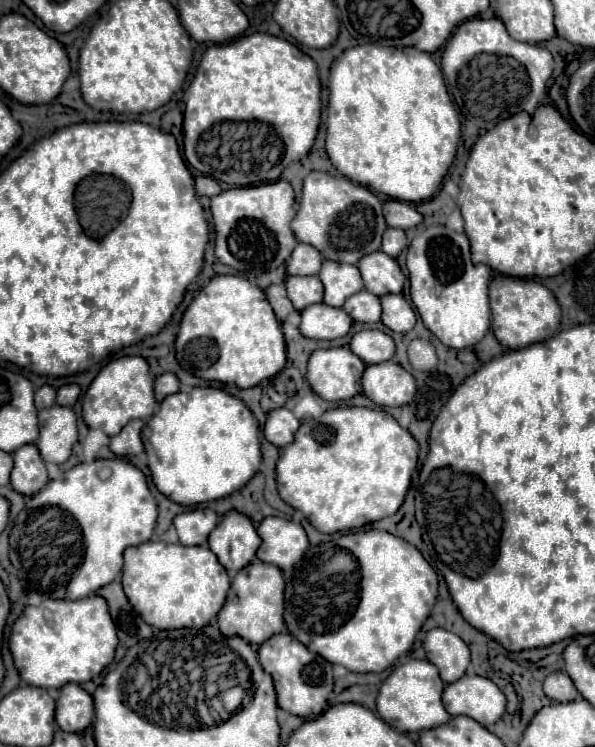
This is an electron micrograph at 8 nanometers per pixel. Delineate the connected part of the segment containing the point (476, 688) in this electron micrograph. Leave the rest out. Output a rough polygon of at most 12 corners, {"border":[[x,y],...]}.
{"border":[[481,675],[445,685],[449,715],[489,727],[505,713],[503,691]]}

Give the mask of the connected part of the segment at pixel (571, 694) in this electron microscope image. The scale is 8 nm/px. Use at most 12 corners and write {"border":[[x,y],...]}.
{"border":[[565,671],[549,673],[543,691],[549,699],[567,703],[579,697]]}

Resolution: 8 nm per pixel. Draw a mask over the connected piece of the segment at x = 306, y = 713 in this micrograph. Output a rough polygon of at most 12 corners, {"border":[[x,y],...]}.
{"border":[[289,633],[259,647],[281,709],[323,711],[333,691],[329,661]]}

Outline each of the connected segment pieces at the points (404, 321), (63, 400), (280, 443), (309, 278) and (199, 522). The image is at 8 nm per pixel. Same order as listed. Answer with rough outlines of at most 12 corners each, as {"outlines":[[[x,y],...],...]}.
{"outlines":[[[383,295],[381,321],[397,333],[413,329],[403,295]],[[77,383],[63,385],[57,391],[57,403],[73,407],[79,399]],[[289,409],[269,411],[263,435],[269,443],[285,447],[299,429]],[[289,275],[287,295],[297,311],[323,301],[317,275]],[[211,509],[175,515],[181,545],[205,545],[219,517]]]}

